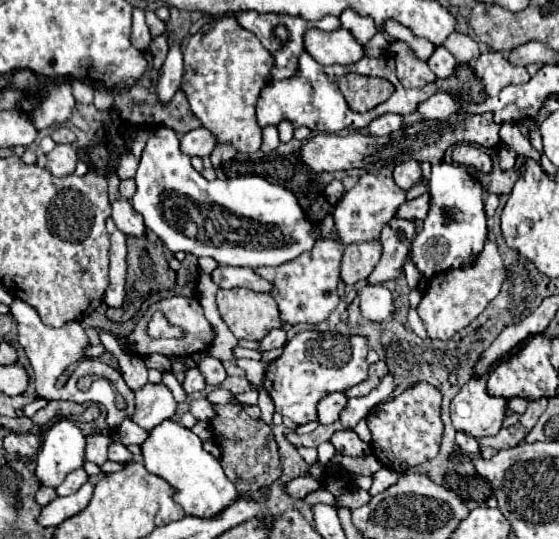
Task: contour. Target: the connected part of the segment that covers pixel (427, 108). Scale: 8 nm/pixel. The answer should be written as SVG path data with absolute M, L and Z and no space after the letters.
M437 92L429 100L425 100L417 110L427 120L447 120L451 114L457 112L457 102L451 94Z

